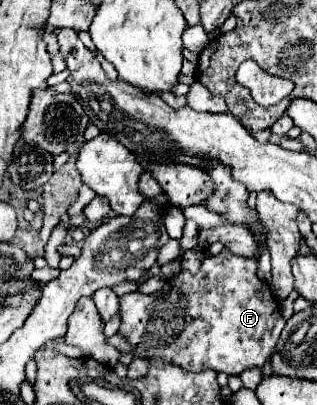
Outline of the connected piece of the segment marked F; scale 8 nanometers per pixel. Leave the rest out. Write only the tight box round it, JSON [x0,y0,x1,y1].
[118,249,286,375]

